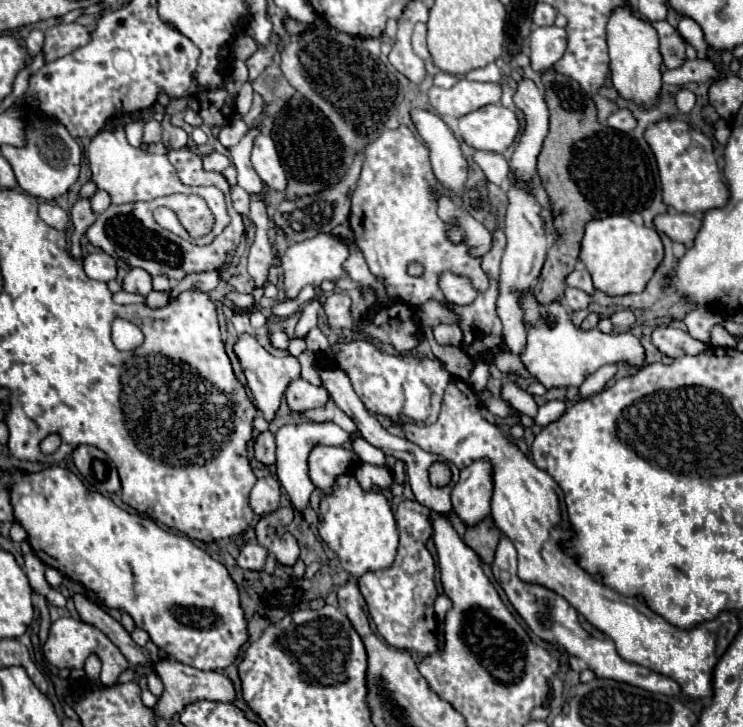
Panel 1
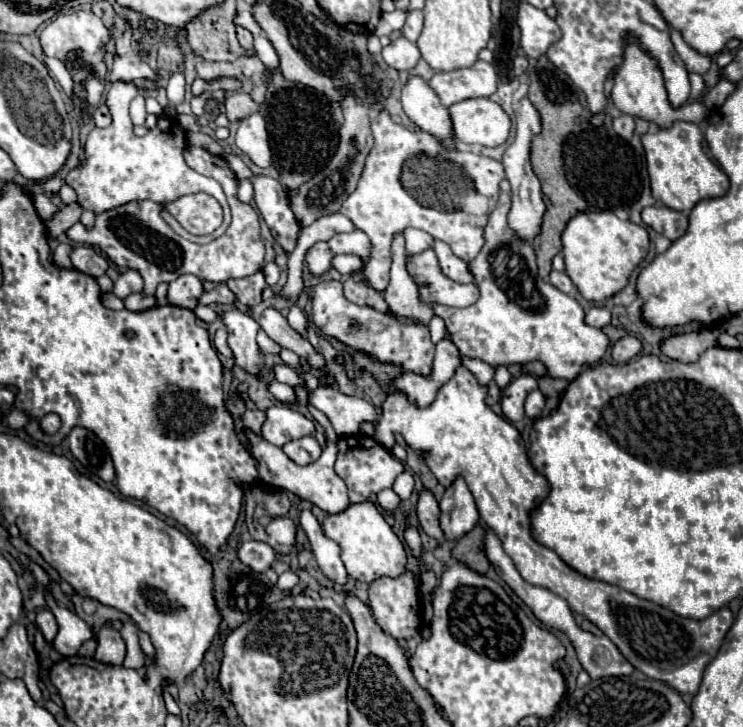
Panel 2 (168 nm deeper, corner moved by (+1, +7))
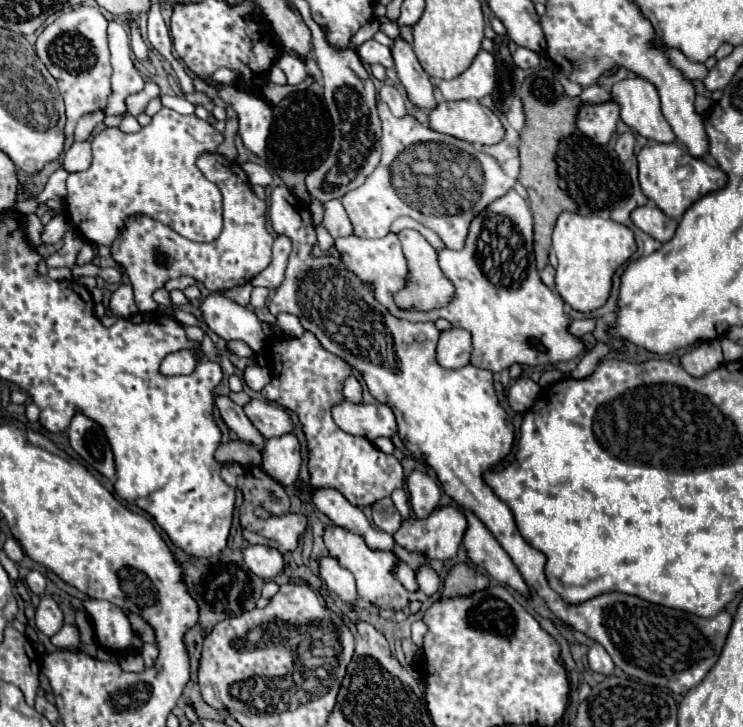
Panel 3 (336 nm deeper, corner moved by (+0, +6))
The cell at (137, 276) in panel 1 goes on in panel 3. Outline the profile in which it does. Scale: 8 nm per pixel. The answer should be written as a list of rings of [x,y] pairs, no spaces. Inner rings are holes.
[[[122,284],[112,296],[110,296],[110,306],[108,310],[112,312],[112,316],[116,318],[128,318],[138,314],[136,302],[134,302],[134,294],[132,294],[132,286],[130,284]]]

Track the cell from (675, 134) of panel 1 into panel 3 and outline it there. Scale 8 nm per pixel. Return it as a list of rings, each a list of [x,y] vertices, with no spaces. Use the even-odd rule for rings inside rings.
[[[648,142],[638,154],[638,180],[644,196],[654,200],[654,204],[670,218],[680,220],[684,212],[704,194],[724,188],[726,174],[720,168],[706,164],[700,158],[690,156],[682,146]]]

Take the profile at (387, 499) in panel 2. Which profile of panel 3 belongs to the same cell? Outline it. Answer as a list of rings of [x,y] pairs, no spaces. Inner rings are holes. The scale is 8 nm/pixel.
[[[384,498],[372,506],[372,520],[380,530],[394,534],[400,528],[402,516],[398,514],[394,502],[390,498]]]

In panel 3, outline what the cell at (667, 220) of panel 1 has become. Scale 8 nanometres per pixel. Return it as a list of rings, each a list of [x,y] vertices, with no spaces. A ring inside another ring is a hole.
[[[640,206],[640,208],[636,208],[630,214],[630,220],[634,222],[634,226],[638,226],[642,232],[656,238],[658,242],[668,242],[674,236],[676,228],[678,228],[678,222],[674,218],[668,218],[656,206]]]

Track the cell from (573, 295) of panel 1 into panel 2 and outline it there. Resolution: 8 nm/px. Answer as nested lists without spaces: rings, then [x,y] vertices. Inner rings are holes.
[[[551,271],[551,275],[549,275],[549,281],[559,289],[559,291],[563,291],[563,293],[569,293],[571,289],[573,289],[573,283],[571,283],[571,279],[569,279],[569,275],[567,273],[559,273],[559,271]]]

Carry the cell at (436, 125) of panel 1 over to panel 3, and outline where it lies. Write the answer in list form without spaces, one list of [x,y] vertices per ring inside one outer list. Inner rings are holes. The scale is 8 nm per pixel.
[[[398,36],[398,38],[394,38],[390,50],[394,56],[396,74],[402,82],[402,86],[406,88],[408,98],[420,108],[426,108],[426,110],[434,108],[436,106],[434,86],[432,86],[428,74],[422,70],[420,62],[412,50],[412,44],[408,44],[406,40],[402,40]]]

